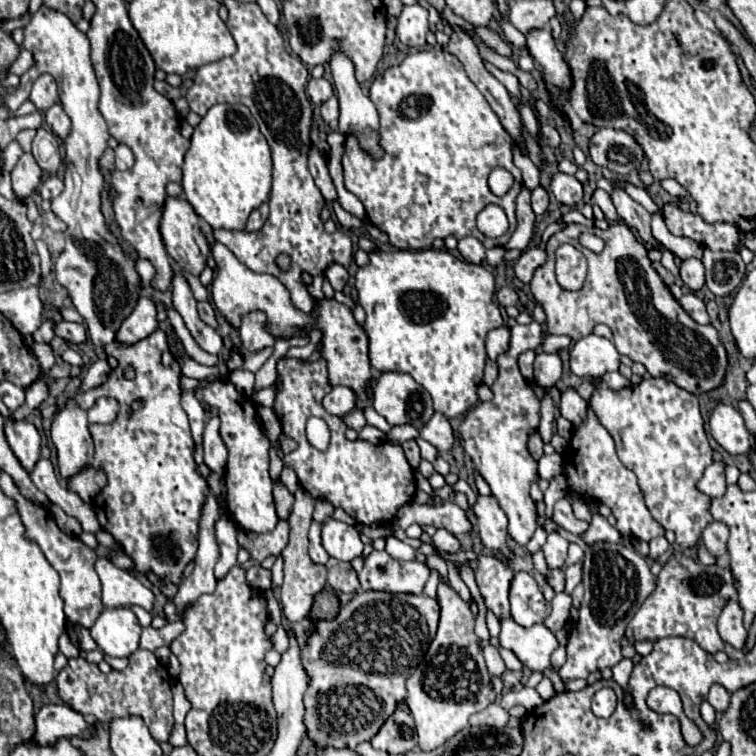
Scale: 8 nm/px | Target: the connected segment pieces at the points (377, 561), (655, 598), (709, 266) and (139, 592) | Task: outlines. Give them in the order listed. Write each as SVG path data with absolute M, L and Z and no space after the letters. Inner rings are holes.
M374 550L366 558L364 568L358 574L358 580L364 590L422 594L428 576L430 576L428 566L418 560L404 562L392 558L386 550L382 552Z
M676 550L670 556L670 560L662 566L656 590L644 600L644 604L628 624L626 636L630 638L632 644L638 640L656 642L658 638L666 636L686 636L698 642L706 652L716 654L726 646L716 630L718 616L728 604L728 600L736 600L736 596L738 592L730 568L724 568L720 564L704 566Z
M704 248L702 264L706 270L706 288L714 296L732 294L746 274L746 266L738 252L714 252Z
M96 558L94 568L102 582L102 602L106 608L138 604L144 610L152 610L152 590L148 590L132 572L116 568L106 558Z

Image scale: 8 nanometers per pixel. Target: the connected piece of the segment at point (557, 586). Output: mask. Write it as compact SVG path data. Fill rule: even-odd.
M550 570L546 576L548 584L554 588L554 592L562 592L564 590L564 570Z

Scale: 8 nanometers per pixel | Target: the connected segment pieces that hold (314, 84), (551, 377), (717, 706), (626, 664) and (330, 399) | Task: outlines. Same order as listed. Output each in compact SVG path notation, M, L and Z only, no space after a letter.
M310 78L306 92L308 92L314 106L320 106L324 100L328 100L334 94L332 84L326 78Z
M538 352L534 360L534 380L544 388L552 388L562 374L562 360L558 354Z
M712 684L706 700L712 704L712 708L716 712L724 712L728 708L728 704L730 704L730 692L720 684Z
M622 658L614 668L612 668L612 672L614 672L614 680L618 682L618 684L622 684L622 688L628 684L628 678L630 678L630 672L632 672L632 660L628 660L628 658Z
M334 386L332 392L326 394L326 398L324 398L324 408L330 414L346 416L346 414L358 410L356 402L358 402L358 394L352 388L348 388L348 386Z

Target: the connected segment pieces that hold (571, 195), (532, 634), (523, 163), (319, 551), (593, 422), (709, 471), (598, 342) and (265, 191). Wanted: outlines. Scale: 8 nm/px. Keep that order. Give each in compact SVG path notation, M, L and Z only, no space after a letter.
M556 172L550 182L550 190L556 196L558 202L574 206L582 200L582 184L576 180L576 176Z
M512 618L502 620L500 624L502 624L502 632L500 632L502 648L512 650L526 668L530 668L532 672L542 672L546 678L554 682L556 688L562 688L558 670L552 666L552 660L550 660L552 652L558 646L556 636L544 624L522 628Z
M514 146L514 164L520 168L522 172L522 178L524 178L524 186L526 188L536 188L538 186L538 178L540 178L540 172L538 168L532 164L532 160L522 152L520 146Z
M312 522L310 526L310 548L308 548L308 554L312 558L314 564L326 564L328 562L328 552L324 550L322 542L320 542L320 524L318 522Z
M592 412L588 414L588 422L574 430L570 444L564 450L564 474L568 478L568 486L570 486L572 494L604 502L612 510L612 514L618 520L616 528L624 536L628 536L628 538L634 536L634 538L650 542L652 538L656 538L658 534L664 532L664 528L650 516L634 472L630 472L618 460L612 436L606 432L606 428L602 428L602 424L598 424L598 420Z
M712 462L706 470L702 480L696 484L700 492L704 492L710 498L722 498L726 492L726 480L724 480L724 462Z
M596 334L580 338L570 350L570 368L576 376L602 376L614 372L620 366L620 354L616 346Z
M216 104L194 128L190 148L184 156L184 198L190 202L194 212L210 224L214 230L244 230L244 224L256 208L260 208L270 194L272 186L272 154L266 138L258 130L258 122L244 104Z

